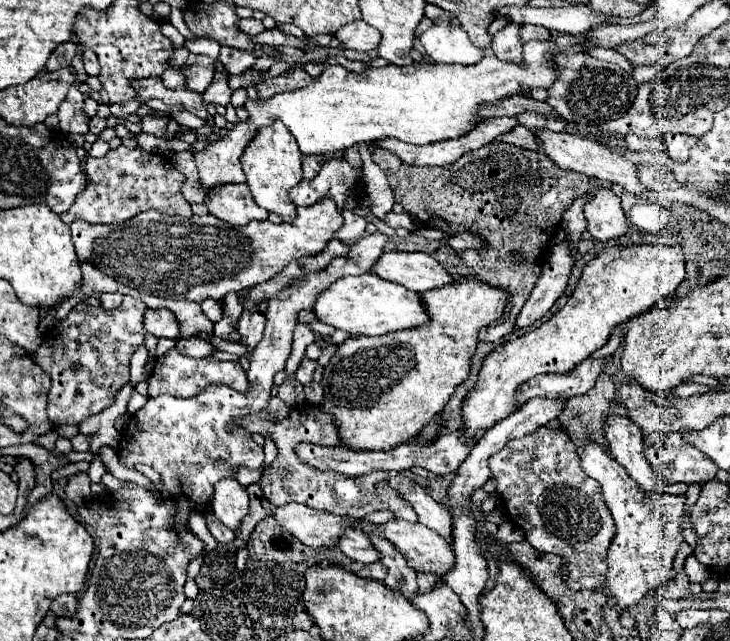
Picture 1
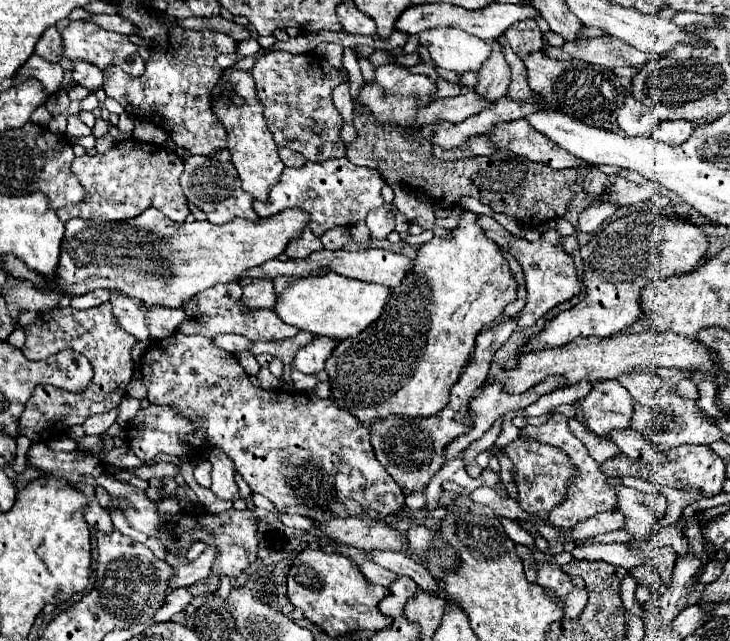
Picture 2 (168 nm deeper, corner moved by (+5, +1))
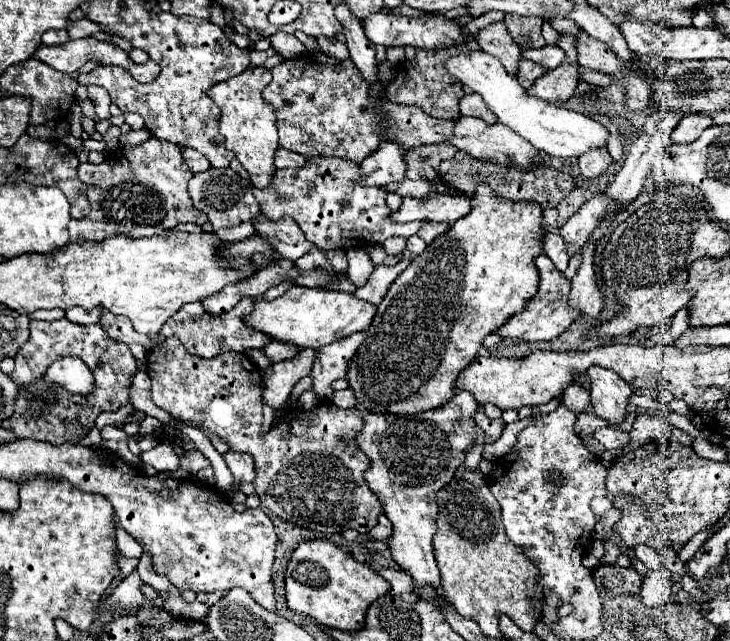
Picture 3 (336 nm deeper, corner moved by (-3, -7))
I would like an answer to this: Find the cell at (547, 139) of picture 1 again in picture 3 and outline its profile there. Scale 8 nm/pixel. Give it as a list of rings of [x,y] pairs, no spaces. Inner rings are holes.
[[[461,116],[457,118],[457,128],[453,128],[453,136],[449,136],[447,140],[449,144],[453,144],[457,150],[475,156],[479,160],[491,160],[491,162],[499,162],[503,166],[511,166],[511,162],[529,168],[533,166],[533,162],[543,160],[543,156],[537,154],[537,150],[525,142],[521,136],[517,136],[517,132],[513,132],[511,128],[503,126],[503,124],[485,124],[479,118],[469,118],[469,116]]]

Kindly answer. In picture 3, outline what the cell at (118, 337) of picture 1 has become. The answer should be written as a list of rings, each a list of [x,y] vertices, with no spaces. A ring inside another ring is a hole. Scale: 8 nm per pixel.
[[[67,318],[53,322],[31,320],[29,340],[19,348],[15,356],[15,370],[11,374],[11,380],[21,388],[21,394],[17,398],[13,416],[3,420],[3,428],[11,430],[19,440],[33,438],[49,444],[79,442],[89,434],[95,418],[101,412],[115,412],[129,404],[129,384],[135,372],[137,368],[131,350],[125,344],[113,342],[99,324],[79,326]],[[65,356],[81,358],[93,372],[95,390],[89,396],[77,396],[65,392],[65,388],[53,388],[53,384],[45,384],[41,380],[49,364]]]

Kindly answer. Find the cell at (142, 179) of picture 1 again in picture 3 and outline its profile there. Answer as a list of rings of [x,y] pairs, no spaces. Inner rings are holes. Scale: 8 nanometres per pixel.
[[[151,136],[137,146],[127,146],[127,152],[109,152],[101,164],[79,164],[77,176],[87,186],[91,212],[83,220],[71,220],[71,242],[101,242],[109,236],[159,236],[179,224],[207,224],[205,212],[197,210],[191,202],[187,182],[193,172],[187,168],[181,150],[179,144]]]

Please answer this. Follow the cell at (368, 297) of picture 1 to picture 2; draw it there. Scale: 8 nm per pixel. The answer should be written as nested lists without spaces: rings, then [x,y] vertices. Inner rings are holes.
[[[329,272],[325,276],[297,280],[289,288],[283,290],[283,296],[275,302],[273,310],[291,326],[301,330],[309,330],[317,336],[335,336],[345,340],[349,336],[361,334],[381,312],[385,304],[391,300],[391,288],[373,282],[349,280],[347,276],[337,276],[337,272]]]

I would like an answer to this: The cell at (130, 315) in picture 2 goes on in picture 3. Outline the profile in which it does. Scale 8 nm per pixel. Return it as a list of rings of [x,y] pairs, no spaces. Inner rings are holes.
[[[103,310],[101,318],[99,318],[99,326],[105,328],[105,332],[109,334],[111,340],[117,340],[121,344],[141,344],[141,346],[145,346],[145,350],[153,348],[153,342],[149,340],[149,336],[135,332],[131,320],[127,320],[125,316],[115,316],[115,314]]]

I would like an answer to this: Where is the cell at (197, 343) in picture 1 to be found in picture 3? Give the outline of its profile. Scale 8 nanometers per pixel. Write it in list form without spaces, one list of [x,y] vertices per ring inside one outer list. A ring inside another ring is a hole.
[[[271,340],[265,348],[263,348],[263,354],[271,360],[271,362],[281,362],[281,360],[291,360],[297,356],[297,348],[295,346],[289,346],[289,344],[283,344],[283,342],[277,342],[277,340]]]

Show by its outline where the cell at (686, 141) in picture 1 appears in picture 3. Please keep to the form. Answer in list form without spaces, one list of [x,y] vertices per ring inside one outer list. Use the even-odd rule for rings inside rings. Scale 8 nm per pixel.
[[[689,114],[685,116],[679,126],[673,130],[673,142],[693,142],[701,136],[701,132],[705,128],[713,126],[713,122],[709,120],[709,116],[701,116],[701,114]]]

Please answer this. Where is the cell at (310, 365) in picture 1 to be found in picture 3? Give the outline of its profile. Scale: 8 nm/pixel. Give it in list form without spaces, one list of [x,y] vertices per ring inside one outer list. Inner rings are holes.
[[[365,332],[347,336],[345,340],[337,340],[329,346],[317,350],[317,360],[313,364],[311,378],[313,378],[313,390],[321,400],[331,400],[331,396],[333,396],[331,384],[337,378],[347,376],[349,360],[353,358],[357,348],[361,346],[363,334]]]

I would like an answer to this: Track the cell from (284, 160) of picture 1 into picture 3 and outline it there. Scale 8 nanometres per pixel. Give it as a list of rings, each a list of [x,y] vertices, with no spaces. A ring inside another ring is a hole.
[[[257,66],[247,68],[243,74],[219,82],[209,88],[209,98],[221,108],[219,132],[225,138],[225,148],[235,154],[243,168],[251,174],[251,182],[257,188],[265,188],[273,178],[273,156],[277,150],[277,120],[273,106],[263,100],[263,88],[271,80],[271,70]]]

